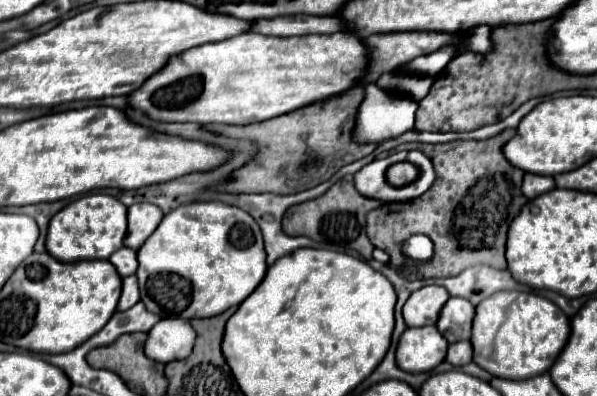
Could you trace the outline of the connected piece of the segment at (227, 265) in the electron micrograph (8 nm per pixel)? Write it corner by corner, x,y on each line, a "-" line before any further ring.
221,201
173,209
137,251
139,291
147,311
159,317
205,319
243,303
265,277
265,249
259,225
243,209

